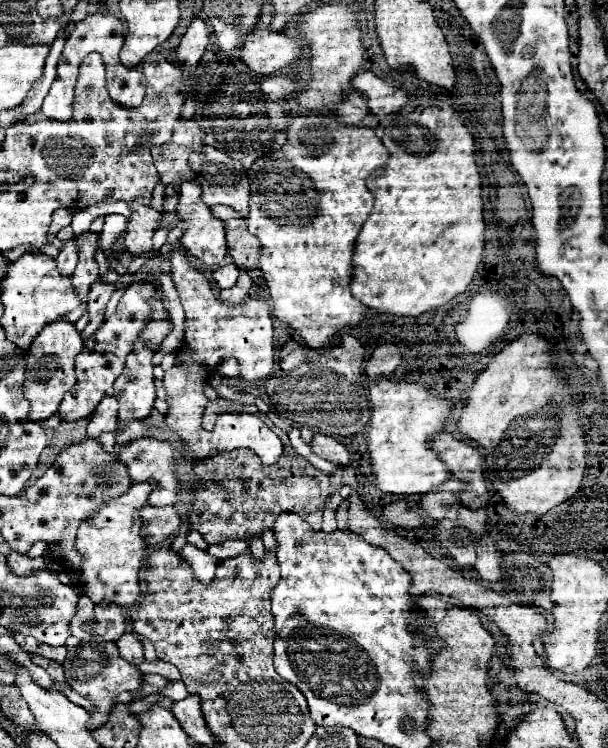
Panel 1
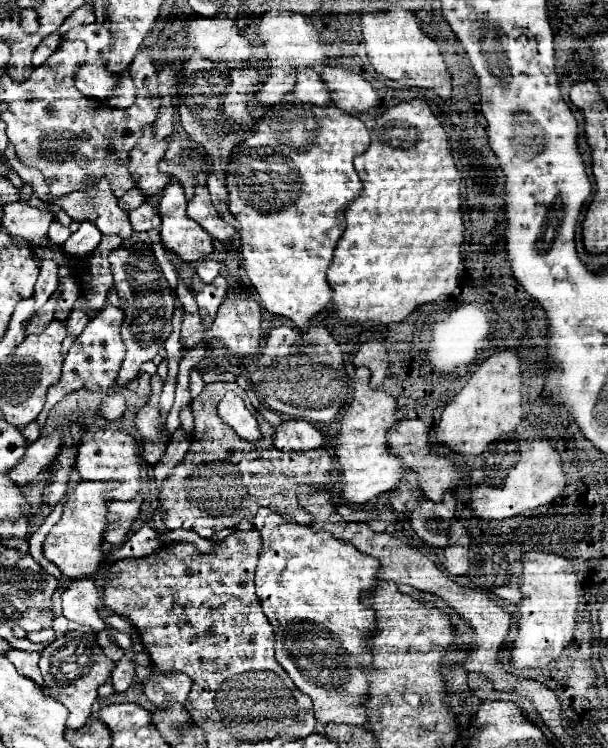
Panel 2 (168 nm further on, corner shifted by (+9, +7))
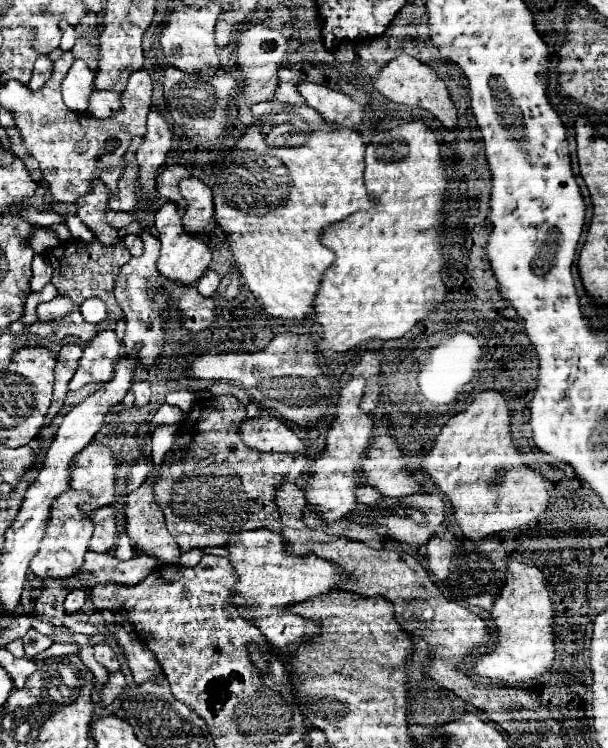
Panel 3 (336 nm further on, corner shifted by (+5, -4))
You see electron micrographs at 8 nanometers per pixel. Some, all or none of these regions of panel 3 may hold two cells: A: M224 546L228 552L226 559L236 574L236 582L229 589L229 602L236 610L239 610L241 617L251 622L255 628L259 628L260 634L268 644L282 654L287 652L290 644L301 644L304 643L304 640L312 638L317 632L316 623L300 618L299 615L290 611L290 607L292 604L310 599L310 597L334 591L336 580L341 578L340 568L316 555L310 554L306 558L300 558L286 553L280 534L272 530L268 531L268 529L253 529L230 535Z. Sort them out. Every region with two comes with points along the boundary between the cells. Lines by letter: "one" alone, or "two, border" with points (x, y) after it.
A: one

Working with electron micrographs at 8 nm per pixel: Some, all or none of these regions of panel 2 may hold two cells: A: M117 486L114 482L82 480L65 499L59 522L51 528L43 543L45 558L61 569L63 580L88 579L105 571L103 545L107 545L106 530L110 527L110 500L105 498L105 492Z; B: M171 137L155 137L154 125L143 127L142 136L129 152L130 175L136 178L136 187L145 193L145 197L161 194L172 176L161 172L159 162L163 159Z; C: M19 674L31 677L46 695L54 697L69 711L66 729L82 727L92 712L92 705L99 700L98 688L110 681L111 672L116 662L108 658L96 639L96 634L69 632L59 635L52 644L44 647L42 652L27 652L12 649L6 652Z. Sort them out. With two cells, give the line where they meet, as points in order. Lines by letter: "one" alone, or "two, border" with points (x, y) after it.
A: one
B: one
C: two, border (41, 653), (38, 667), (44, 681), (43, 687)

